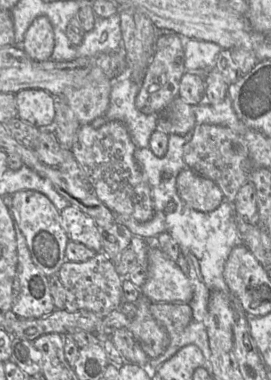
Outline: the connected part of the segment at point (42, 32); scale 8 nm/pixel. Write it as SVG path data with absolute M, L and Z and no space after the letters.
M46 16L37 17L27 29L20 47L33 60L51 59L55 46L53 27Z

